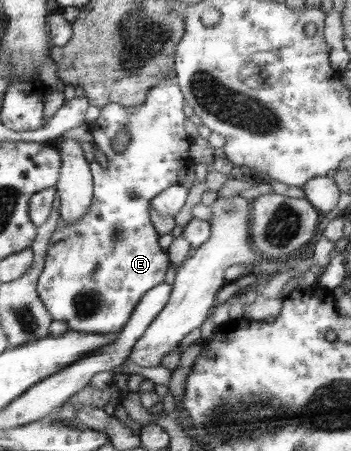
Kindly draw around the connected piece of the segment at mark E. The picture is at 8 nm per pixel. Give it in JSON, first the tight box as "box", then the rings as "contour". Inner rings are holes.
{"box":[37,85,190,335],"contour":[[[156,85],[152,90],[148,92],[148,96],[145,98],[145,104],[128,110],[128,107],[122,107],[117,103],[110,103],[101,108],[101,114],[99,118],[90,123],[91,134],[93,135],[93,144],[105,153],[108,161],[108,167],[102,168],[99,162],[94,161],[91,164],[93,173],[93,204],[86,212],[86,216],[82,217],[82,220],[78,220],[75,225],[63,225],[57,227],[54,236],[50,238],[50,244],[48,244],[48,252],[46,253],[45,264],[40,273],[37,281],[37,292],[40,299],[44,302],[45,307],[48,309],[48,313],[52,315],[53,321],[60,321],[64,325],[68,325],[70,330],[84,332],[84,333],[97,333],[100,335],[106,334],[118,334],[119,331],[126,326],[129,322],[136,304],[144,297],[144,294],[150,289],[164,283],[166,279],[166,271],[170,267],[170,261],[168,261],[168,253],[158,245],[158,235],[156,231],[152,229],[152,217],[150,217],[150,201],[157,198],[164,191],[169,190],[171,186],[177,185],[178,171],[182,169],[182,165],[186,163],[188,159],[188,147],[190,147],[190,141],[188,141],[188,135],[184,131],[184,97],[178,85]],[[124,130],[130,134],[130,143],[126,146],[124,151],[117,151],[113,147],[113,141],[115,137]]]}

